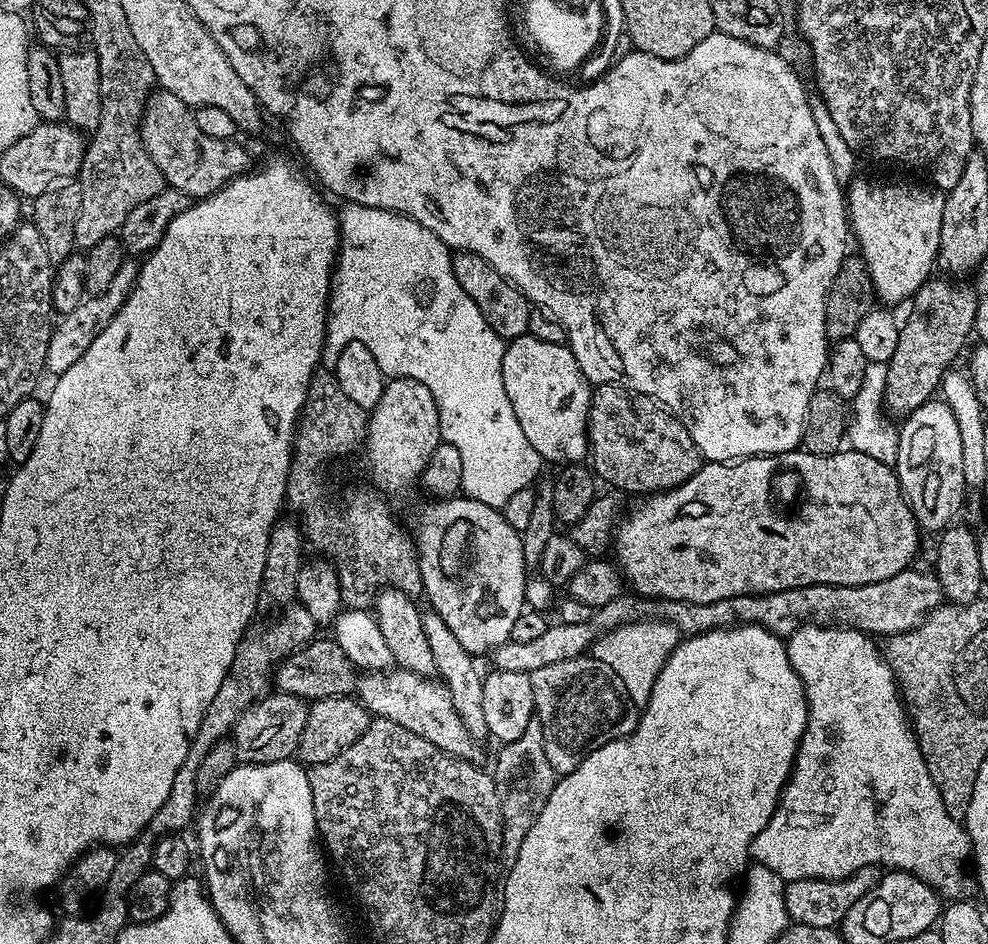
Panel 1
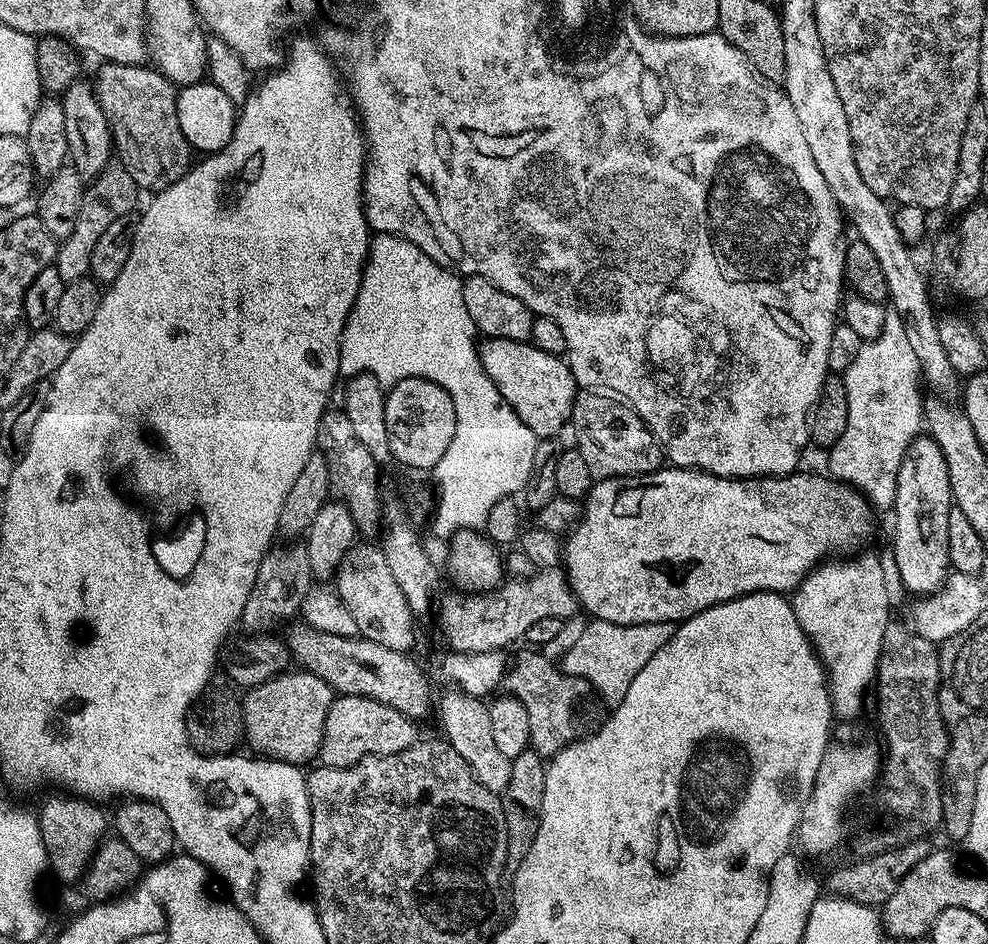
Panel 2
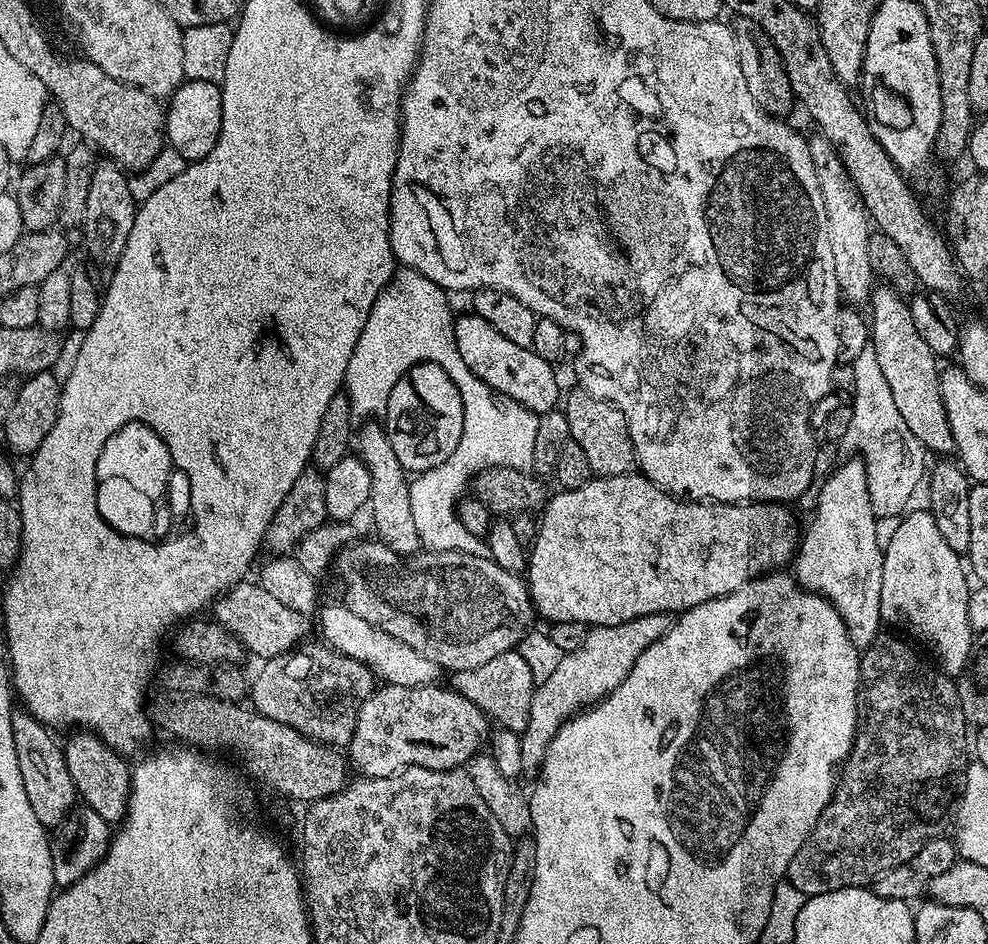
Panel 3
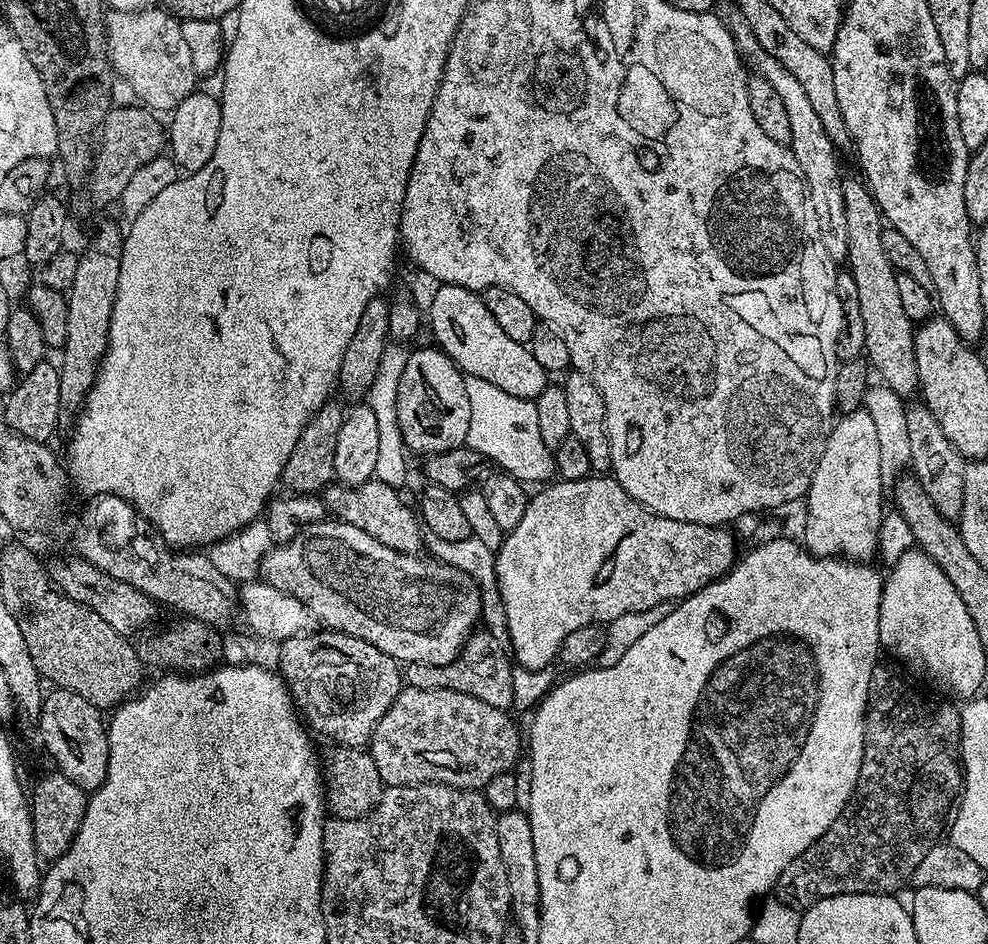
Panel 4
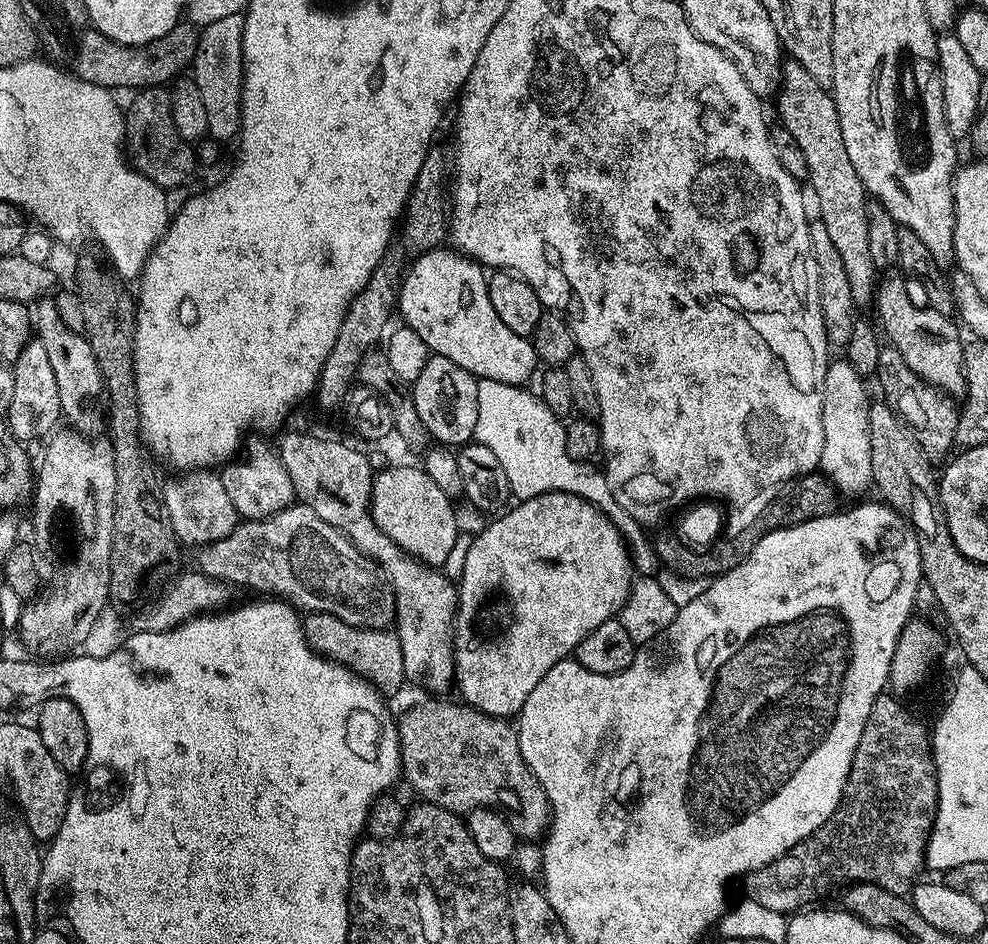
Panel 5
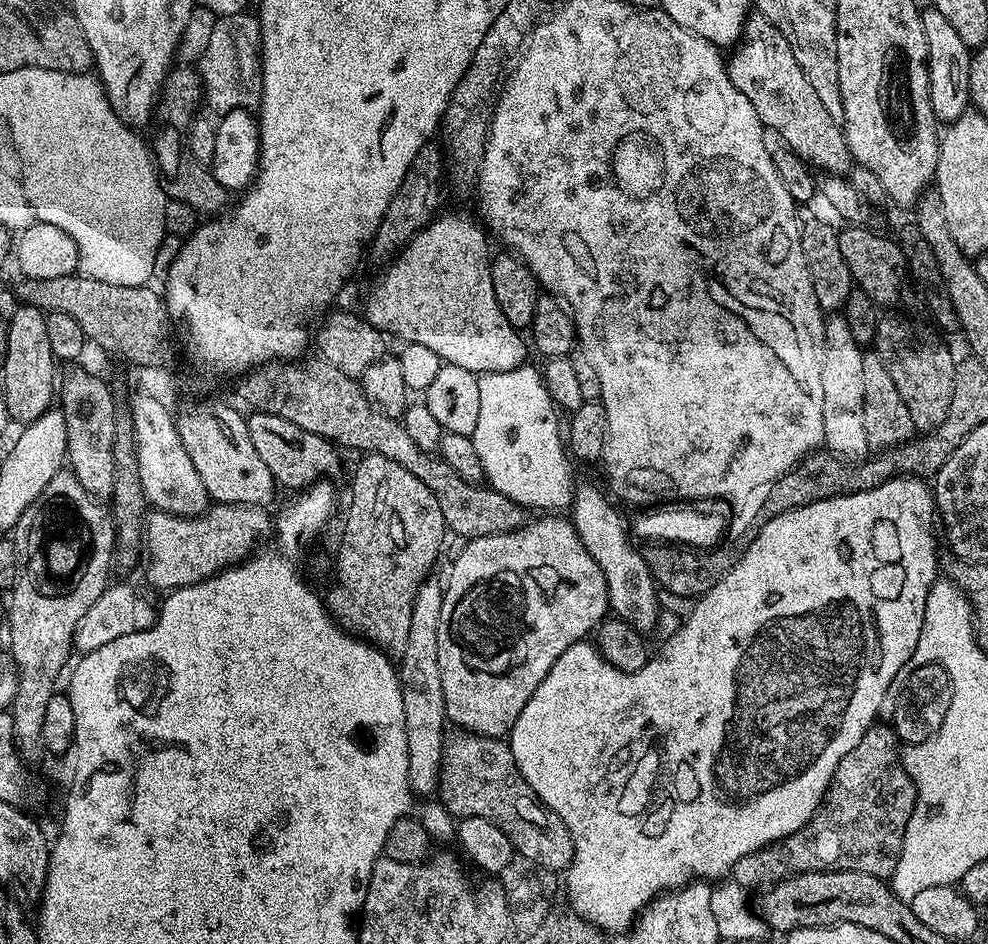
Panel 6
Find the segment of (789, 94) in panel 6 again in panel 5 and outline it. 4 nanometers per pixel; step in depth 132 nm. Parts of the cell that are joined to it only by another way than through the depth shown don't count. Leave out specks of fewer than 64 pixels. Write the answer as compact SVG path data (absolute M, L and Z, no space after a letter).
M789 59L782 68L782 89L778 98L784 127L794 134L810 173L810 185L820 207L818 219L826 226L826 234L834 241L834 247L846 266L846 278L850 281L850 294L854 294L857 306L864 306L877 299L878 267L870 256L870 226L868 205L870 197L862 186L862 178L846 154L846 141L842 138L842 122L838 118L836 103L829 89L823 88L797 60Z

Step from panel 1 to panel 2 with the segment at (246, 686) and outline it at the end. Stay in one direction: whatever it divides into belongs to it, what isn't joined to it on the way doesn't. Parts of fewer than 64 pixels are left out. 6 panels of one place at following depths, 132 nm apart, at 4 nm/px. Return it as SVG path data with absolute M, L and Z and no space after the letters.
M284 542L284 545L273 547L262 558L262 566L258 566L258 578L254 578L254 590L250 590L250 598L246 598L246 606L242 610L239 627L248 634L268 634L276 627L287 625L301 615L304 599L314 587L314 577L310 566L310 554L307 543Z

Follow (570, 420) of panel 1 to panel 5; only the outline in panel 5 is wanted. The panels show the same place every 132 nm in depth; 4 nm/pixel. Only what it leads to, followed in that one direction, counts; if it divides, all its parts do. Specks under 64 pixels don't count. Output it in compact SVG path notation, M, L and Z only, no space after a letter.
M444 251L426 252L413 261L414 268L402 292L400 288L398 298L398 307L400 306L400 312L404 315L403 323L415 330L418 338L422 338L422 342L426 342L429 353L450 358L450 362L462 366L462 370L471 372L473 376L503 384L527 385L529 383L527 380L532 375L535 377L536 368L538 369L536 351L531 339L514 334L514 330L507 328L502 318L498 318L494 305L490 302L488 276L485 269L455 253L448 254Z

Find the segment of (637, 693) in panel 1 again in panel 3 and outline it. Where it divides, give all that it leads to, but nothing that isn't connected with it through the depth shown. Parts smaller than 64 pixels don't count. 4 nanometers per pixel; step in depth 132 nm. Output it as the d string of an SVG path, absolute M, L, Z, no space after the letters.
M659 612L658 614L642 615L628 623L615 624L612 627L593 625L582 645L577 649L563 653L560 659L545 676L544 680L535 685L531 696L530 710L528 711L527 726L520 735L522 742L522 774L535 779L544 764L546 750L553 740L554 734L561 727L564 720L571 719L578 711L587 709L595 703L599 703L606 696L618 688L633 669L634 662L642 652L664 637L675 624L676 618L673 613Z

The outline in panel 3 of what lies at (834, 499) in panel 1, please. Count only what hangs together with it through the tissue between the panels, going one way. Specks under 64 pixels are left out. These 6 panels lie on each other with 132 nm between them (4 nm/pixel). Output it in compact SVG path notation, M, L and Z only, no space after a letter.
M629 474L627 476L602 476L594 478L586 486L560 490L549 499L542 509L538 520L536 538L530 545L528 552L528 567L526 569L526 583L528 592L532 596L532 606L540 612L548 622L578 622L589 626L600 625L612 627L615 624L628 623L642 615L668 612L679 614L689 608L698 606L702 602L710 602L719 596L728 596L734 590L746 586L751 580L771 573L773 570L783 569L784 563L791 561L798 551L798 528L792 517L791 507L780 502L745 502L742 504L718 504L715 502L701 502L699 500L685 500L678 496L671 496L664 492L654 482L650 482L643 474Z

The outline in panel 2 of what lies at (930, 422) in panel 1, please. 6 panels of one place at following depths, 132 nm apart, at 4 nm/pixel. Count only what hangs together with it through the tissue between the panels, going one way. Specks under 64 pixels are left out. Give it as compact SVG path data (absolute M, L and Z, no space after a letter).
M920 434L906 450L905 458L898 472L897 498L894 507L896 514L896 537L892 540L892 556L896 559L896 572L900 580L916 592L915 595L931 595L944 585L950 575L948 562L948 535L946 526L950 522L950 510L954 507L950 490L950 474L946 470L946 458L942 450L938 450L938 442L934 442L927 434Z

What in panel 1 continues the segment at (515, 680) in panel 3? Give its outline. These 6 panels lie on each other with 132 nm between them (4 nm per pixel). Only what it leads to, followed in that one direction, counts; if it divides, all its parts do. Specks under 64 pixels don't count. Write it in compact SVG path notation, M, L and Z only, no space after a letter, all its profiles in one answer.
M594 655L550 662L550 666L542 666L542 670L534 670L530 675L536 703L535 715L546 742L546 759L550 761L550 766L554 766L557 777L573 772L591 752L606 743L609 734L633 727L634 716L624 712L625 697L616 696L616 690L623 689L621 678Z

